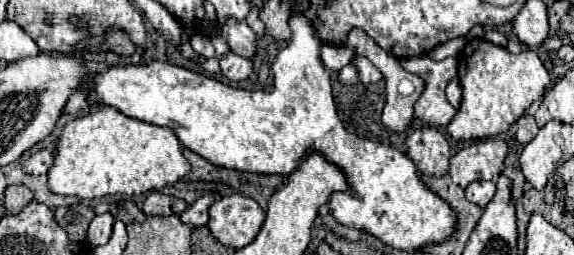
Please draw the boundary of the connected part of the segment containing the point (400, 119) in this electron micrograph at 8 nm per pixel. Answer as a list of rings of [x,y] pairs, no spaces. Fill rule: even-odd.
[[[352,28],[346,36],[346,42],[344,42],[346,48],[354,50],[356,54],[360,56],[366,56],[384,76],[386,80],[386,106],[382,110],[382,122],[384,126],[388,126],[392,132],[406,132],[414,120],[414,102],[420,98],[420,92],[424,90],[424,82],[420,80],[420,76],[412,76],[410,72],[406,72],[400,62],[388,54],[386,50],[382,50],[364,30],[360,28]]]

